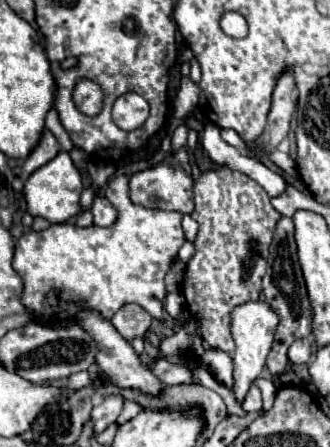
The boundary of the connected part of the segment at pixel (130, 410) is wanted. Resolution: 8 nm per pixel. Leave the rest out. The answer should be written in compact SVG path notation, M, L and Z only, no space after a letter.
M126 402L126 404L124 404L124 410L122 410L122 414L118 416L118 422L116 422L116 424L124 424L124 422L132 420L134 416L140 414L140 410L142 410L142 408L140 408L136 402Z

